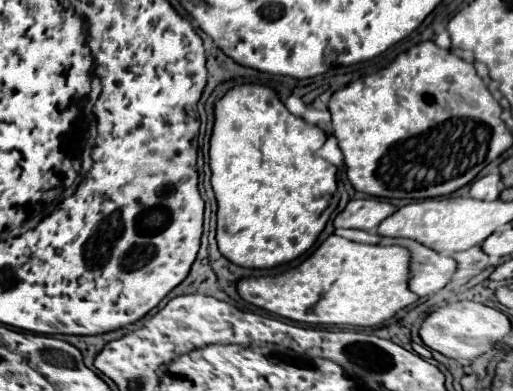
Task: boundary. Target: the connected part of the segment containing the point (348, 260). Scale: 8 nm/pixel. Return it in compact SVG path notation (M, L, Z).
M330 235L300 267L274 277L242 279L238 293L244 301L296 323L374 327L418 299L408 287L410 259L410 251L400 245L366 245Z

